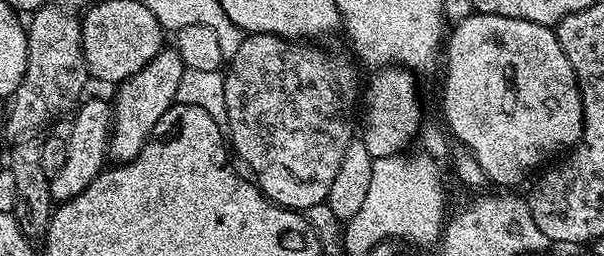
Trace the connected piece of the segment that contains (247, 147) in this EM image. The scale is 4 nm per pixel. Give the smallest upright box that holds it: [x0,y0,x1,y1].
[224,34,361,212]

